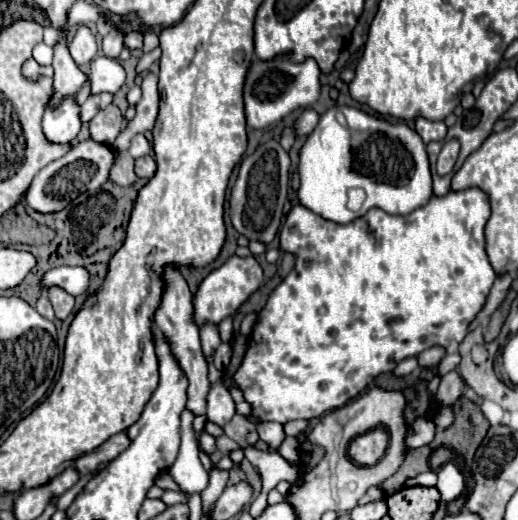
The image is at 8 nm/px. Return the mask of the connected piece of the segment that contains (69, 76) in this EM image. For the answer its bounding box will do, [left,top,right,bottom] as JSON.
[48,40,86,106]

